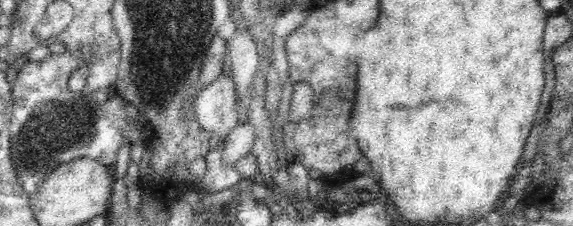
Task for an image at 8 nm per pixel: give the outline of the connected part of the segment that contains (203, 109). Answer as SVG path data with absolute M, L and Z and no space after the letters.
M227 71L221 73L219 77L213 77L211 83L201 89L194 97L193 111L199 125L206 131L210 137L219 137L221 144L225 137L233 131L239 124L239 103L237 101L237 92L235 82L231 79Z

